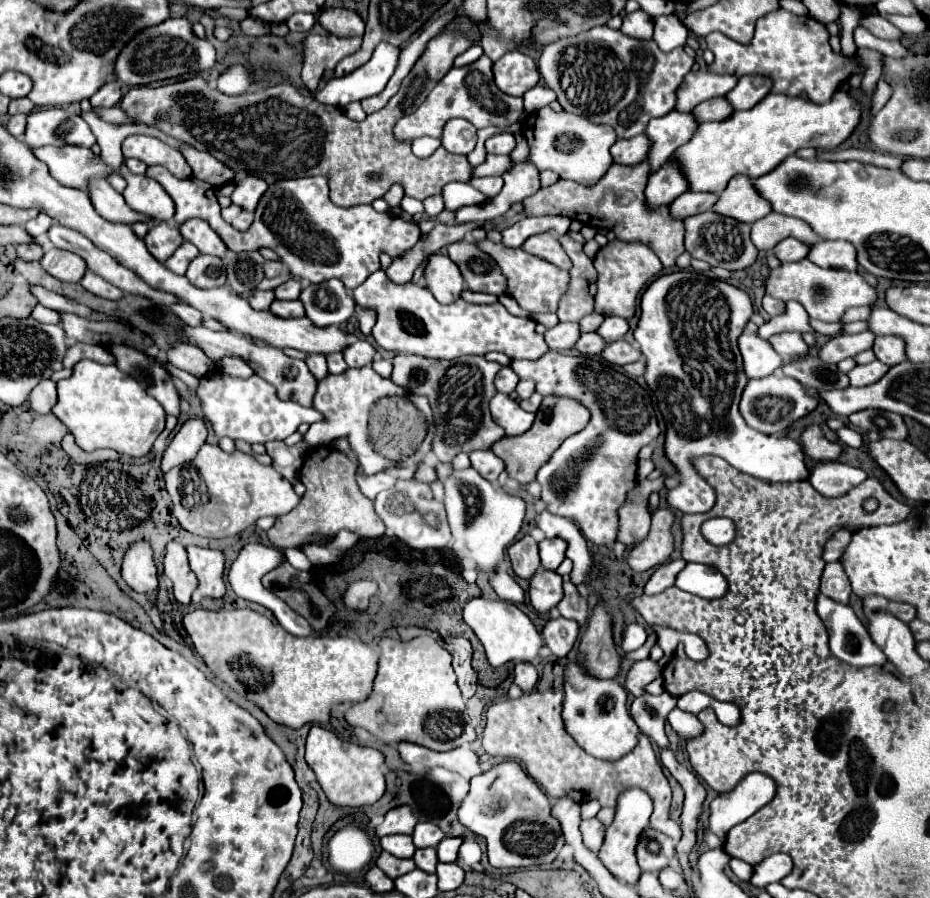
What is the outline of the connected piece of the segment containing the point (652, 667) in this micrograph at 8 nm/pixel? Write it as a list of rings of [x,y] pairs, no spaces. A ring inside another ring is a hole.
[[[652,659],[636,661],[636,663],[632,665],[632,669],[628,671],[628,675],[626,675],[626,689],[632,691],[634,697],[638,697],[638,695],[644,693],[642,687],[648,685],[650,681],[658,679],[660,673],[662,673],[662,671],[660,671],[660,665],[658,665],[656,661],[652,661]]]

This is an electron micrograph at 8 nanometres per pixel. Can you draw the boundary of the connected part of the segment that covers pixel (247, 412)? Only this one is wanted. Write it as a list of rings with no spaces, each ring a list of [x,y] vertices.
[[[212,369],[206,375],[198,377],[198,381],[200,385],[194,389],[194,393],[200,401],[202,417],[212,425],[216,439],[230,437],[234,441],[242,439],[248,443],[282,441],[288,435],[292,435],[298,429],[298,425],[310,425],[322,419],[322,415],[312,407],[302,407],[294,401],[282,401],[276,395],[276,389],[258,375],[252,375],[250,379],[238,379],[226,375],[222,369]]]

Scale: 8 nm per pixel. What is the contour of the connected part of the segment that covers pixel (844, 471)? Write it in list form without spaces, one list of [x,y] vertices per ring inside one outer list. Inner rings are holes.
[[[824,461],[813,467],[808,481],[822,495],[842,495],[866,479],[862,469],[838,461]]]

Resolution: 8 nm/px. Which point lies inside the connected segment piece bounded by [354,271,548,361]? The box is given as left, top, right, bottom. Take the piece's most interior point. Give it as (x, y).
(409, 320)

